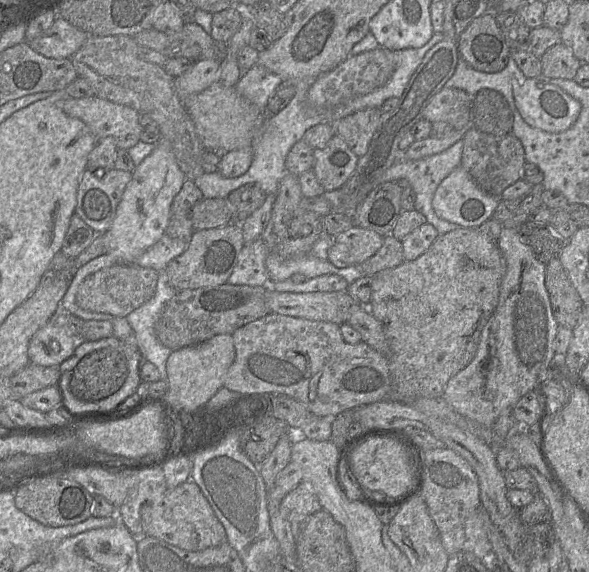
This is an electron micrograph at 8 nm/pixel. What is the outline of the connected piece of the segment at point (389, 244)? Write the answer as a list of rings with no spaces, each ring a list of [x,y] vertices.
[[[392,234],[384,236],[384,243],[379,251],[368,260],[359,265],[365,275],[375,275],[376,273],[394,268],[404,262],[402,241]]]

